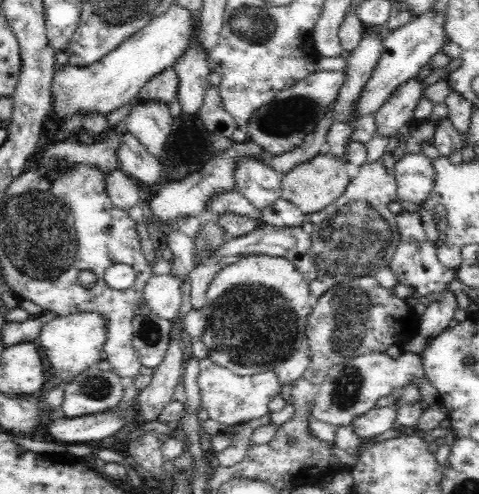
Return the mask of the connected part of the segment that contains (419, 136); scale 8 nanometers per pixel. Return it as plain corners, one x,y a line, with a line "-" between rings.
413,119
412,122
403,125
396,135
389,137
386,149
382,151
378,160
361,164
358,173
351,178
345,191
331,205
323,207
322,210
315,213
306,214
299,227
278,228
264,225
243,237
229,239
228,243
222,245
218,256
268,255
284,257
295,265
298,272
308,282
310,295
316,299
322,297
325,291
346,280
363,276
375,277
376,273
379,273
384,267
389,267
399,245
395,215
387,209
389,202
397,200
393,174
394,163
406,153
420,152
420,144
424,141
431,143
432,135
434,135
434,122
414,121

